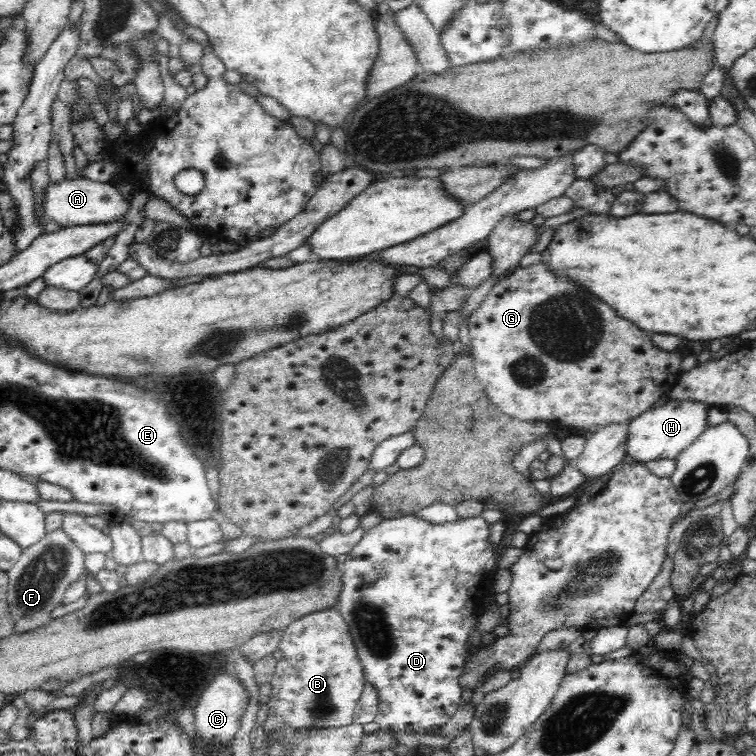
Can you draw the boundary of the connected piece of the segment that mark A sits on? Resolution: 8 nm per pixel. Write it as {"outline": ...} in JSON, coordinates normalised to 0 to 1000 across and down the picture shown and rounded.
{"outline":[[[85,235],[79,241],[63,241],[56,257],[56,284],[58,291],[69,292],[79,302],[119,296],[138,296],[159,288],[171,279],[171,266],[164,263],[149,241],[136,242],[103,235]]]}

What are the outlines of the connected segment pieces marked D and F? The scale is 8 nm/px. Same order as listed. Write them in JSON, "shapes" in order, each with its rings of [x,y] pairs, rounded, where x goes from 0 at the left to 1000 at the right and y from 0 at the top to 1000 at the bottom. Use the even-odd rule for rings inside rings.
{"shapes":[[[[532,680],[524,685],[505,687],[505,690],[497,693],[495,698],[483,702],[481,709],[471,717],[471,722],[459,730],[452,761],[452,780],[444,804],[452,811],[463,831],[474,870],[481,882],[484,902],[500,914],[501,940],[496,955],[503,959],[505,967],[566,970],[574,960],[590,958],[610,933],[611,911],[606,906],[606,894],[611,892],[614,868],[619,856],[619,836],[631,827],[631,819],[640,810],[639,796],[647,787],[646,779],[640,780],[636,774],[652,762],[657,749],[656,730],[647,716],[647,696],[648,693],[636,681],[603,685],[587,693],[569,693],[550,680]]],[[[82,700],[61,705],[42,722],[29,726],[29,733],[21,746],[9,755],[12,772],[7,792],[12,819],[19,824],[13,840],[32,839],[33,836],[61,831],[69,825],[71,817],[66,811],[82,800],[85,782],[95,770],[111,757],[112,733],[87,710]]]]}

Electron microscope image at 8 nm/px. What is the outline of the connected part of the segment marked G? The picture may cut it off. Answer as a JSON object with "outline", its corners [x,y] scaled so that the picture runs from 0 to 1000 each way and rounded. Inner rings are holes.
{"outline":[[[720,348],[701,351],[690,354],[685,352],[677,362],[667,365],[648,381],[646,389],[639,394],[632,410],[628,410],[618,423],[622,448],[624,452],[626,484],[628,485],[628,500],[646,524],[648,533],[668,550],[683,553],[690,557],[714,557],[728,560],[737,567],[751,567],[758,574],[778,577],[791,571],[795,566],[802,566],[808,561],[820,561],[836,557],[845,549],[860,545],[866,533],[877,526],[884,526],[886,516],[894,509],[905,495],[902,491],[902,474],[894,466],[880,466],[869,460],[858,447],[857,442],[849,439],[844,431],[836,426],[820,421],[812,415],[807,405],[799,405],[788,392],[778,389],[762,376],[754,376],[749,369],[738,369],[725,358]]]}

